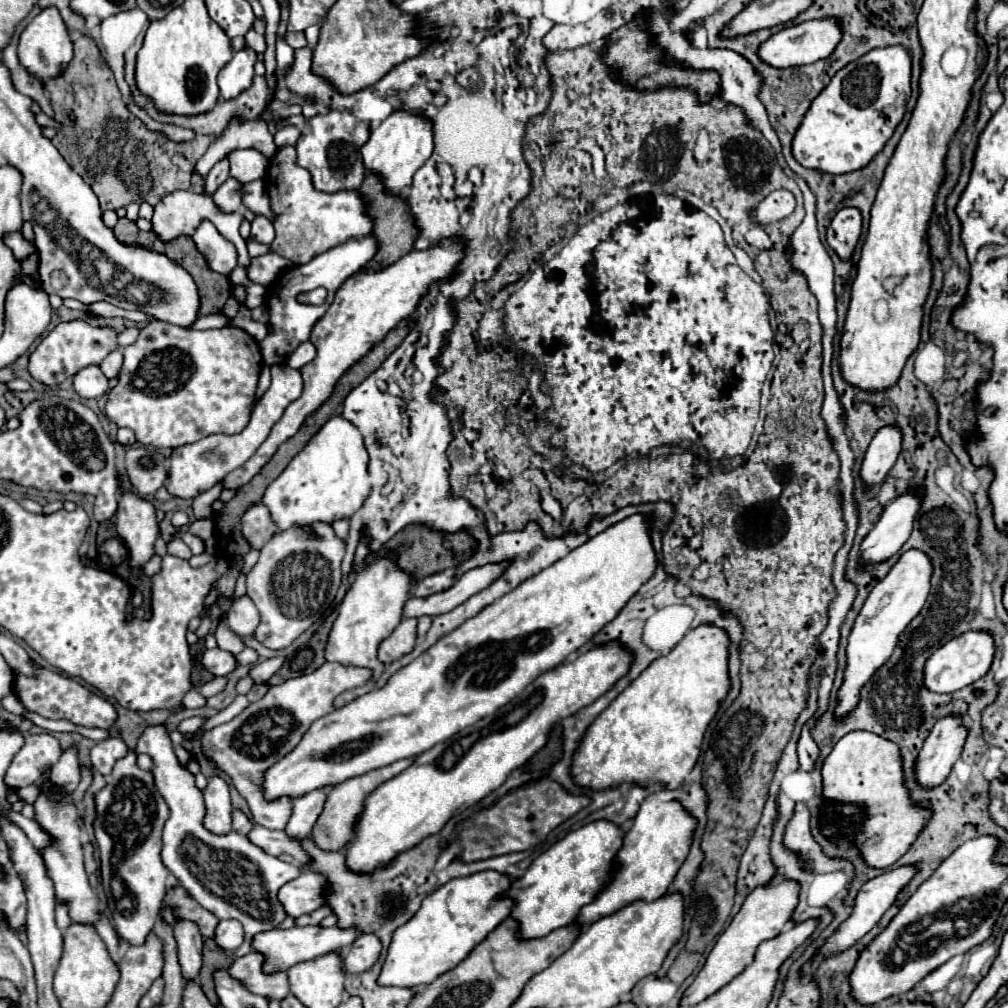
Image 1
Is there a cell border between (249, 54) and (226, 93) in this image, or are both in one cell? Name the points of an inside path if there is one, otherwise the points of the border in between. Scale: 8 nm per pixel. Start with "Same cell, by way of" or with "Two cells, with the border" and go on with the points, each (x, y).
Same cell, by way of (245, 74)

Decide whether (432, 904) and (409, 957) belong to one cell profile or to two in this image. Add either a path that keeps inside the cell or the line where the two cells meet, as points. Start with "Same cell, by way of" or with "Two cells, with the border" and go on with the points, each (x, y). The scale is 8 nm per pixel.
Same cell, by way of (407, 940)

